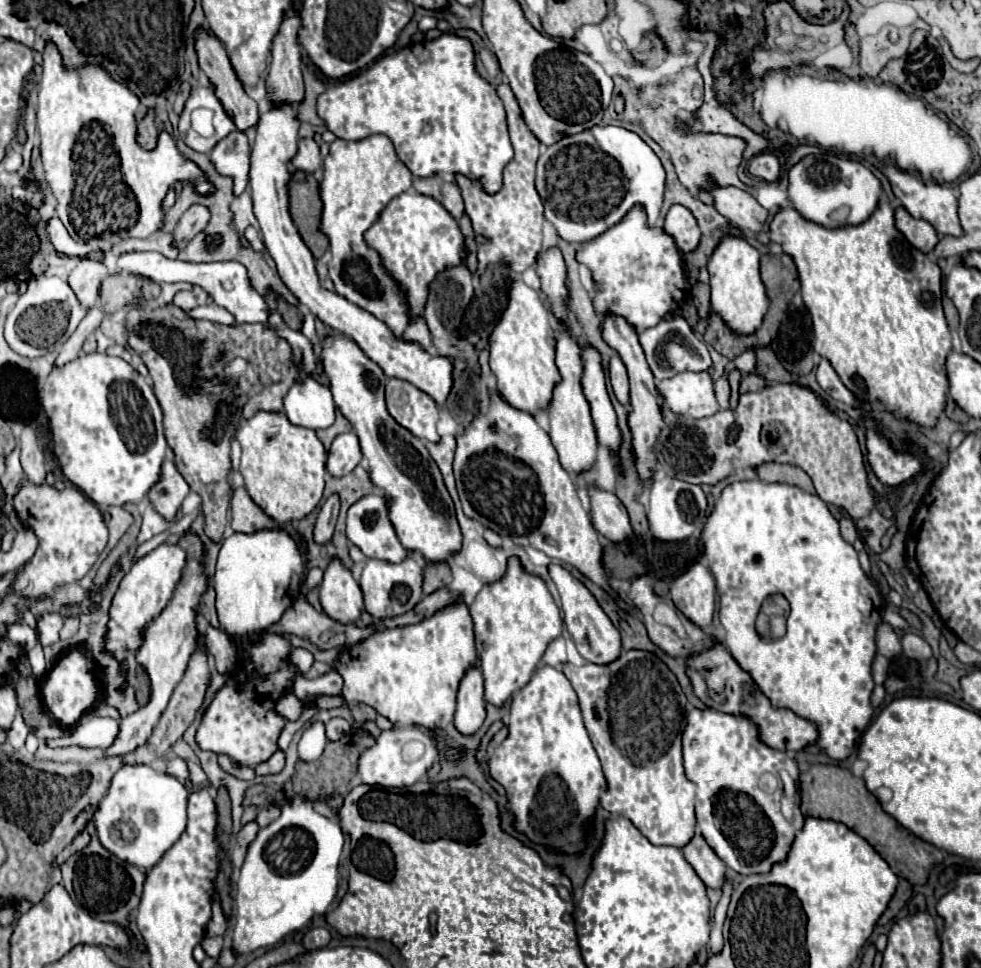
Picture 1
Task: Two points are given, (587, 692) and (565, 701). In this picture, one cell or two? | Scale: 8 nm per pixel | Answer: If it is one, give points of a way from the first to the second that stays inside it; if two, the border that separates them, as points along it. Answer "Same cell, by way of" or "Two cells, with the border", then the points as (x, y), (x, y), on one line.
Two cells, with the border (560, 667), (564, 675), (568, 677), (568, 681), (572, 684), (573, 690), (576, 691), (584, 725), (588, 730), (592, 745), (600, 758), (604, 772)

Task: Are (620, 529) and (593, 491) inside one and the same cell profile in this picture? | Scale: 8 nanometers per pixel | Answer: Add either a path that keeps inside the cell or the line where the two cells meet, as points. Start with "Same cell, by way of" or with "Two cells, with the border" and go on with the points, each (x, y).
Same cell, by way of (607, 511)

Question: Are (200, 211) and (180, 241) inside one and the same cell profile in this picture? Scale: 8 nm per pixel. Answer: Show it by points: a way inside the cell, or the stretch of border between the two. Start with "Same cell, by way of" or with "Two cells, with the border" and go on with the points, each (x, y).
Same cell, by way of (185, 227)

